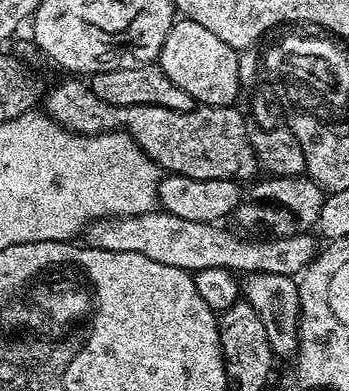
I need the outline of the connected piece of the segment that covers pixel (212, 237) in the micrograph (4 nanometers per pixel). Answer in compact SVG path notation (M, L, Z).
M154 211L94 221L85 230L85 241L92 249L133 251L137 255L145 255L145 259L157 259L178 269L230 269L239 275L268 273L295 277L302 274L317 252L317 244L311 233L288 237L267 235L262 239L252 239L225 226L223 223L193 223L191 219L177 219L177 215L172 213Z

